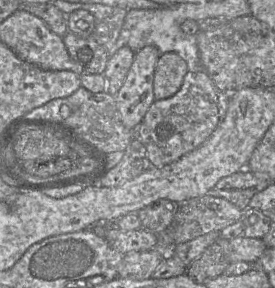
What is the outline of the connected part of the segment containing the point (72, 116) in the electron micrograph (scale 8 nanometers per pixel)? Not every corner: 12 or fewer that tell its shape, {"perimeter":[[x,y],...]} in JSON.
{"perimeter":[[80,86],[25,115],[60,121],[110,154],[135,130],[121,121],[115,97]]}

